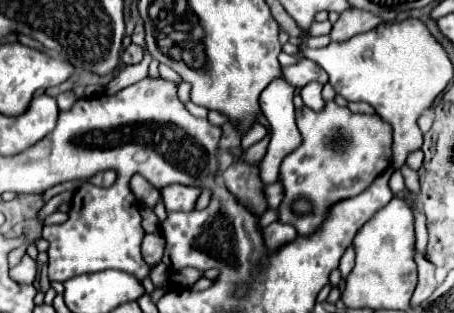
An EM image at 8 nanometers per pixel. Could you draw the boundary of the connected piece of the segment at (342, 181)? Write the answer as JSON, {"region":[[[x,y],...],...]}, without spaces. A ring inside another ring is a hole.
{"region":[[[327,102],[321,112],[297,110],[297,126],[303,144],[281,164],[285,198],[279,206],[279,220],[295,224],[299,234],[311,234],[323,222],[331,204],[357,196],[391,164],[391,126],[379,116],[355,114],[335,102]],[[301,198],[311,202],[311,212],[295,212],[293,204]]]}

